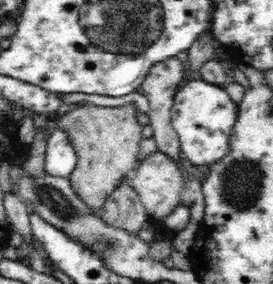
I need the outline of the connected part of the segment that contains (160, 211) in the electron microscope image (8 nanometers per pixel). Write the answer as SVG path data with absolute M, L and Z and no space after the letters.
M157 151L147 156L129 178L132 179L132 186L140 202L146 208L148 220L157 223L181 204L185 179L177 162L169 155Z

